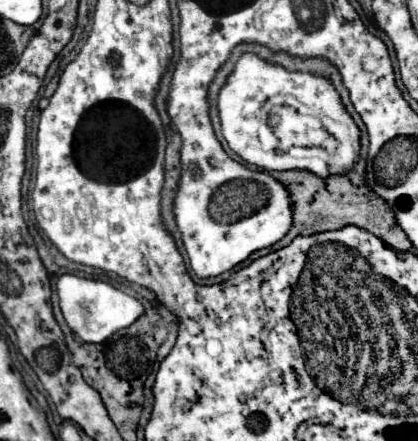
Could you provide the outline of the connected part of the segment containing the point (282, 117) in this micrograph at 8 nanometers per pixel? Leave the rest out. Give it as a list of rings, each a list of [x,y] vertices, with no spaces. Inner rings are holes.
[[[243,53],[237,59],[235,69],[229,73],[225,85],[219,89],[217,109],[221,119],[221,133],[229,149],[235,151],[243,161],[253,163],[259,169],[299,169],[327,179],[331,175],[351,171],[359,161],[361,131],[357,125],[353,125],[353,117],[347,113],[337,89],[327,77],[301,71],[287,71],[285,67],[269,63],[255,53]]]

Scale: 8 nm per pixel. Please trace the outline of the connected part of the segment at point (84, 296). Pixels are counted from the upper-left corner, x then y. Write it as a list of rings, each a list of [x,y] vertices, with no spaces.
[[[61,275],[57,281],[57,295],[67,325],[87,343],[103,343],[109,335],[113,335],[123,327],[129,327],[143,315],[143,305],[135,297],[101,281],[89,283],[89,279],[81,279],[75,275]]]

